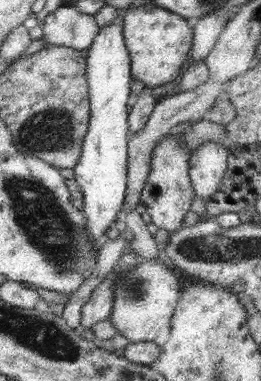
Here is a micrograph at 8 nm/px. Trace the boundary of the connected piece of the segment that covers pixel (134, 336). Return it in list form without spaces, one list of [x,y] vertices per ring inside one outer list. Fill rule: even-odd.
[[[137,257],[139,263],[125,273],[119,273],[113,285],[113,311],[109,321],[118,333],[131,343],[149,342],[162,347],[169,339],[169,325],[179,305],[179,281],[162,260]]]

